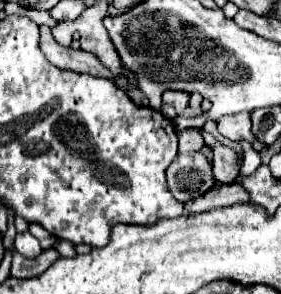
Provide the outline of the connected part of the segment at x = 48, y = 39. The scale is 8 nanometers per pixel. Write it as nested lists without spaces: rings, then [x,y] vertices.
[[[41,26],[41,50],[47,56],[47,60],[59,68],[73,72],[89,72],[107,78],[107,70],[101,64],[97,64],[95,56],[89,56],[89,52],[83,50],[61,46],[47,26]]]

